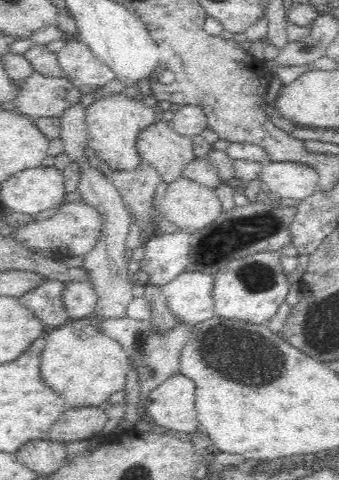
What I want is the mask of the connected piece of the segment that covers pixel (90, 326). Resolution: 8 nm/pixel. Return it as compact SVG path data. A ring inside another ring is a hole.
M96 315L70 320L45 333L46 345L42 350L40 375L42 382L64 399L65 409L97 407L110 400L111 395L125 389L126 373L130 367L120 342L100 329Z

